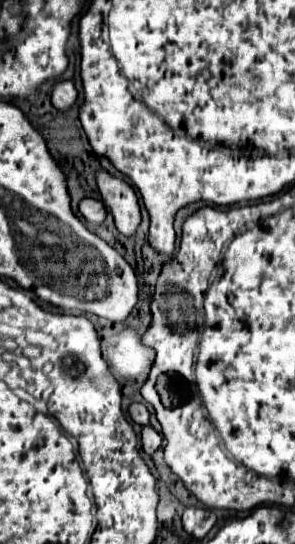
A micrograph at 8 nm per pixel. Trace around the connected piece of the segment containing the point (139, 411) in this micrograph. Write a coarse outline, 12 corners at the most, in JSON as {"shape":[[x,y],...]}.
{"shape":[[130,404],[128,414],[136,424],[148,426],[148,408]]}

